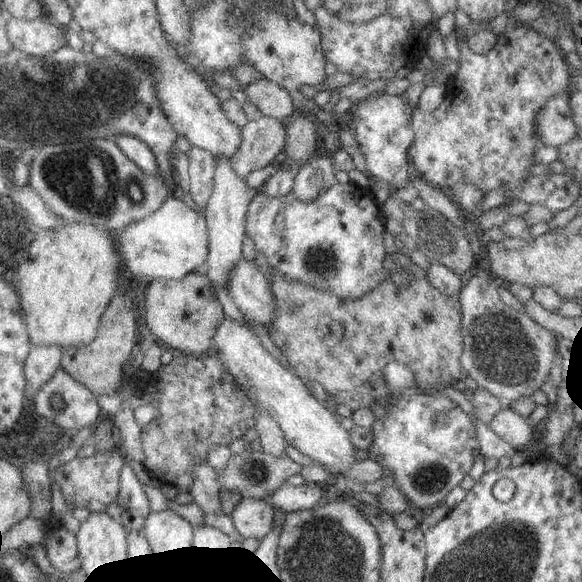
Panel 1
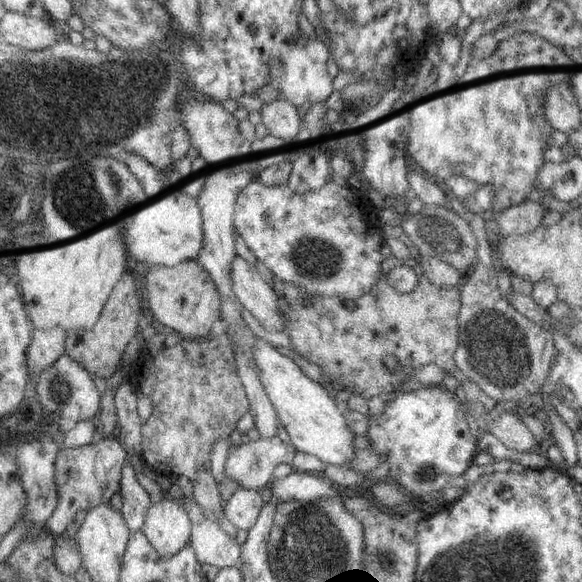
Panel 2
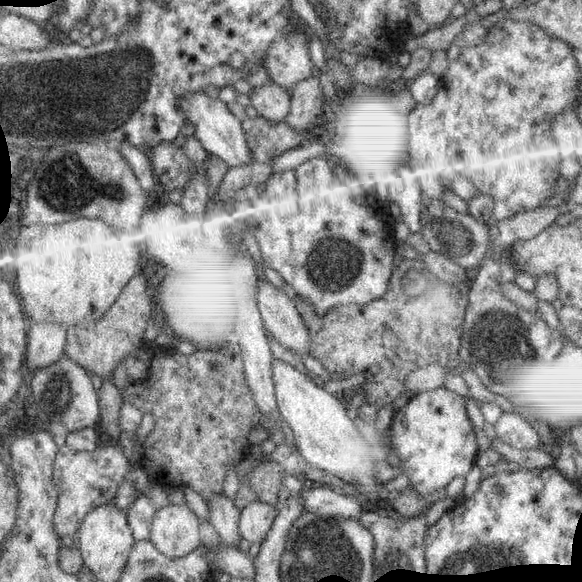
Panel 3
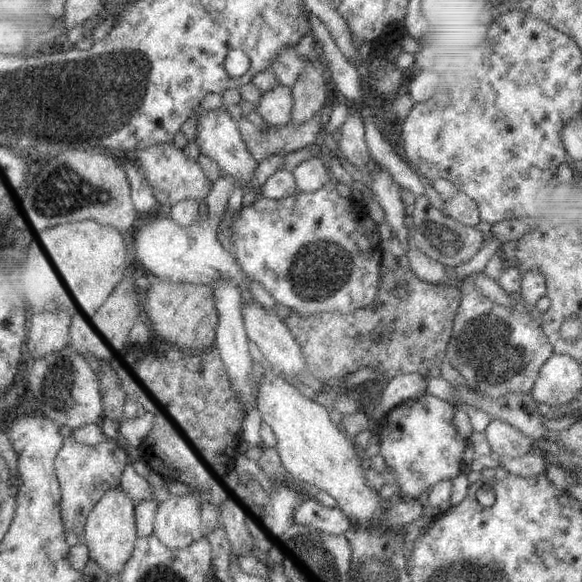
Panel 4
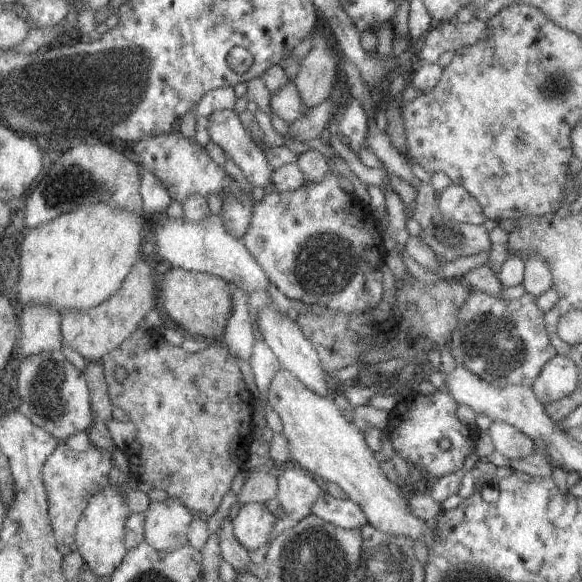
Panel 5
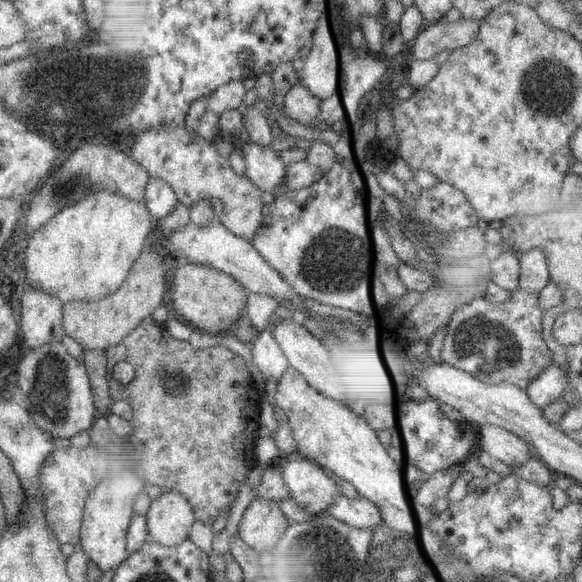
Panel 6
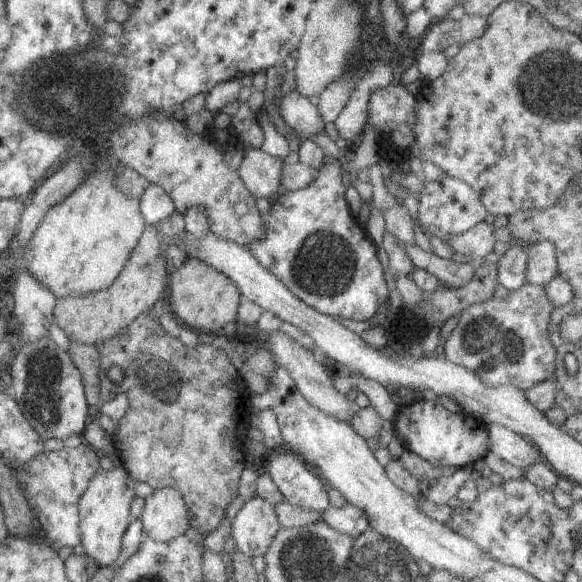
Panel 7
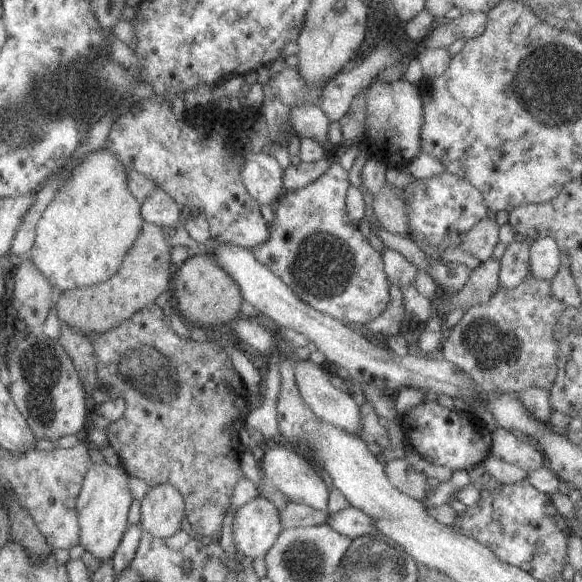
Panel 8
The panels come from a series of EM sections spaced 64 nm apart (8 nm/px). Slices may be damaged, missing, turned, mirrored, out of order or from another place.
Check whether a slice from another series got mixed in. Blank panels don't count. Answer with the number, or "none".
none

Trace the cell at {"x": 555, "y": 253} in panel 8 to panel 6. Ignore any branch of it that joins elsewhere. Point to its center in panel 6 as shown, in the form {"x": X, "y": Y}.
{"x": 534, "y": 268}

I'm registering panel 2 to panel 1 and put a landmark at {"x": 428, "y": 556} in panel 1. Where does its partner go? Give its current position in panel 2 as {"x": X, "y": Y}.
{"x": 420, "y": 551}

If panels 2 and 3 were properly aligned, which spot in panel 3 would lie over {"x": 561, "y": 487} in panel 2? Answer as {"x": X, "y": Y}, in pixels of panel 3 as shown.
{"x": 560, "y": 483}

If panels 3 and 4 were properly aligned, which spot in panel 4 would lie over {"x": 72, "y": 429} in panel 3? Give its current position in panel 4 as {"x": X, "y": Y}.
{"x": 75, "y": 423}

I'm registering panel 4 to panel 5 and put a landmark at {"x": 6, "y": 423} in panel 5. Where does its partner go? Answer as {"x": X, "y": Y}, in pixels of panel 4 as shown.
{"x": 14, "y": 417}

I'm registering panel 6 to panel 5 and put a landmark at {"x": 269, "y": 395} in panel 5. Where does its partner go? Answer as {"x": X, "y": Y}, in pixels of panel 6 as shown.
{"x": 278, "y": 393}

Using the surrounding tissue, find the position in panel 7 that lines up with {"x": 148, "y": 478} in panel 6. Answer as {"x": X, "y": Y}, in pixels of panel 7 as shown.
{"x": 144, "y": 479}

